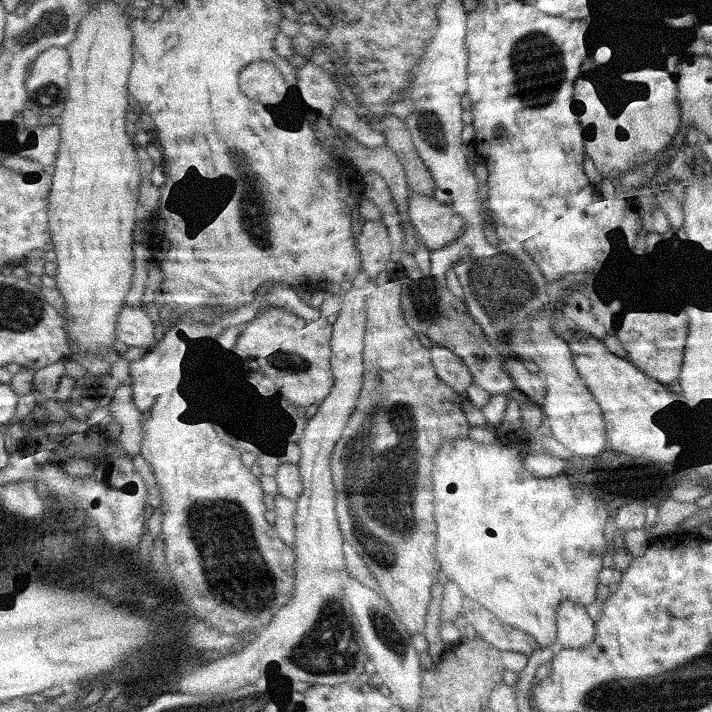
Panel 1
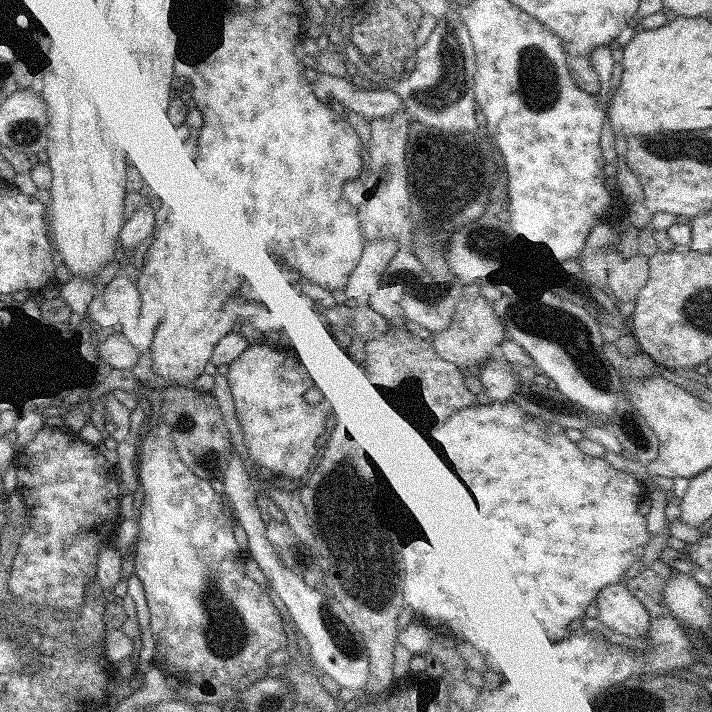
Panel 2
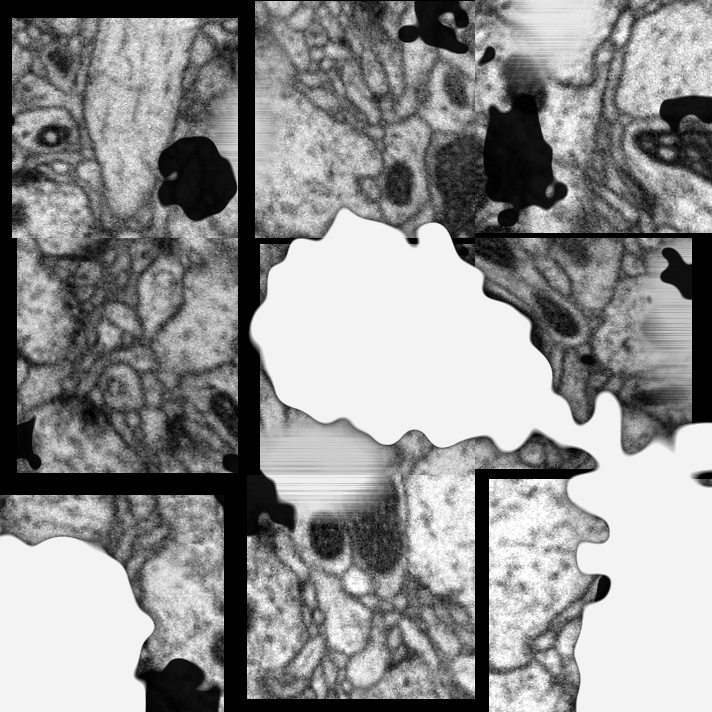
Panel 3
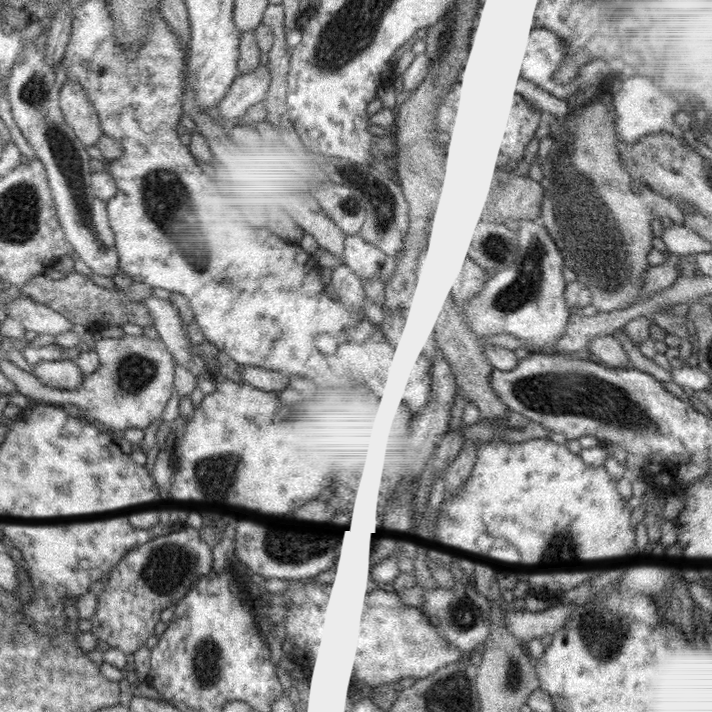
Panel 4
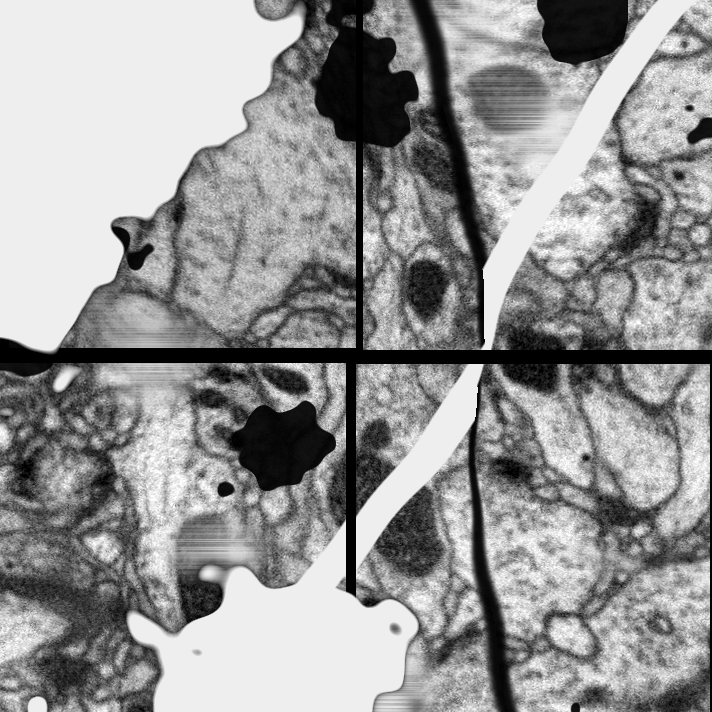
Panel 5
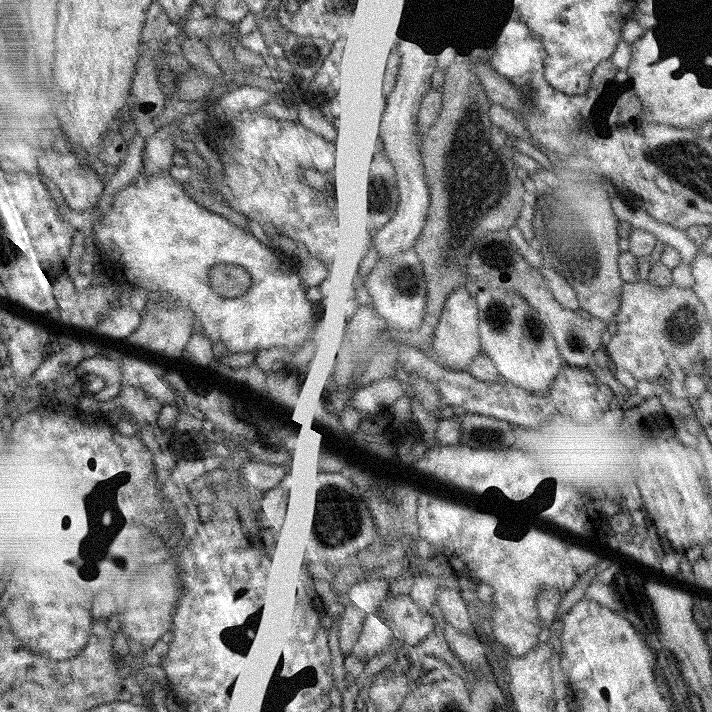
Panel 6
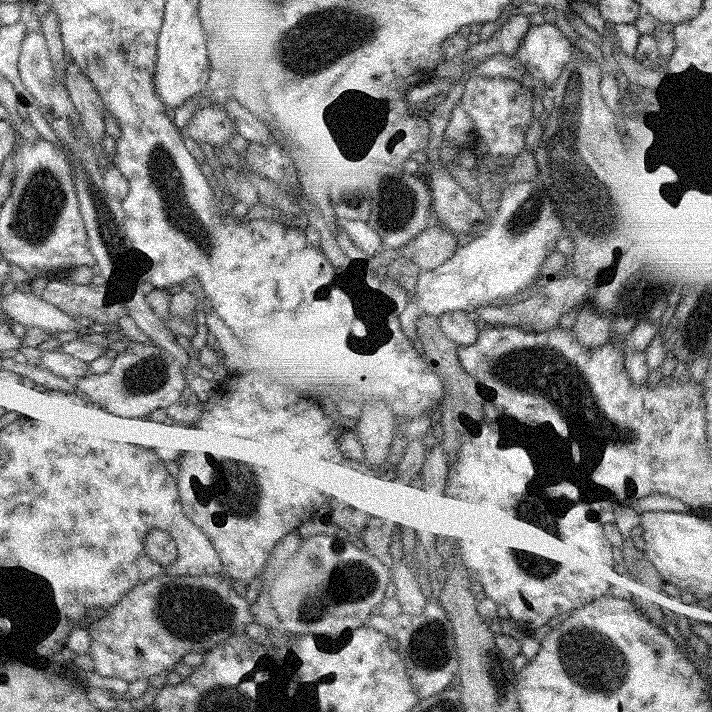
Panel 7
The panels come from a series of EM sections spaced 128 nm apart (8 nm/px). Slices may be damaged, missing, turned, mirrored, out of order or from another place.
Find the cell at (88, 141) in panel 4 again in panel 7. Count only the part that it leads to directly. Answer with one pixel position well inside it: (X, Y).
(90, 107)

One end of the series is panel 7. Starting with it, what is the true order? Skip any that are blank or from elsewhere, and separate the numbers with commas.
7, 4, 6, 3, 2, 5, 1

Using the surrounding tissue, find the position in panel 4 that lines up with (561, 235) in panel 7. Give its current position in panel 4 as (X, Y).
(567, 270)

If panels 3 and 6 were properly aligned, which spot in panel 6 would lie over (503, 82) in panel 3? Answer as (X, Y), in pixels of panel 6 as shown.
(514, 81)

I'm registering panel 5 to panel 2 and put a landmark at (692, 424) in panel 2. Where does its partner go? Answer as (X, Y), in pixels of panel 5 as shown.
(658, 462)

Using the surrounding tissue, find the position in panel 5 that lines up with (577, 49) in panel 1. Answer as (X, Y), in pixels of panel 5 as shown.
(577, 74)

